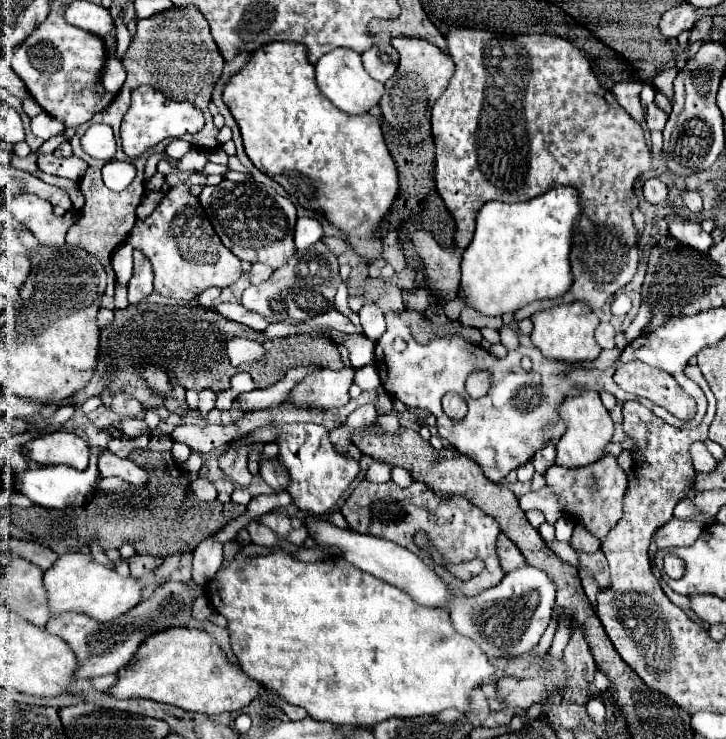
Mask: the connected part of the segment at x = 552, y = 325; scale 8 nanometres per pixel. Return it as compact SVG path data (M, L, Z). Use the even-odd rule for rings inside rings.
M564 303L550 307L546 311L538 311L532 317L532 343L542 351L544 357L556 359L556 361L568 361L568 363L582 363L592 361L600 355L600 347L594 339L594 329L600 323L598 317L586 307L586 303Z

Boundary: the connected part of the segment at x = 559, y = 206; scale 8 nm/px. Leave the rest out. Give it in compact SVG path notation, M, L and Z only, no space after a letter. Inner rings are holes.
M556 187L524 203L484 203L476 215L476 235L462 255L462 303L496 317L538 299L562 297L572 285L568 255L572 223L578 217L578 195L572 187Z

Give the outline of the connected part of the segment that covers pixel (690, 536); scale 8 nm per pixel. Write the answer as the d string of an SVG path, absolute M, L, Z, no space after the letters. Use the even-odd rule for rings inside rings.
M670 519L668 523L664 523L662 529L658 529L654 533L654 543L660 551L666 549L674 549L674 547L684 547L684 545L692 545L698 535L702 533L704 525L698 521L680 521L680 519Z

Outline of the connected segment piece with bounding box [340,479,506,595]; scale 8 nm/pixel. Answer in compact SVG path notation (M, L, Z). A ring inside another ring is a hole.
M364 479L356 485L356 489L346 499L346 503L342 505L340 511L352 531L382 537L382 539L398 543L400 547L410 549L412 553L422 557L422 561L426 565L432 565L432 571L436 575L442 575L442 579L446 579L446 583L450 583L450 587L454 587L454 591L458 591L462 595L478 595L480 591L498 585L502 581L502 577L506 575L502 571L498 555L496 555L496 537L500 535L498 523L494 521L494 517L486 515L480 507L472 505L462 495L442 499L442 495L436 495L424 483L418 483L418 481L414 481L410 487L402 489L394 481L374 485ZM418 531L424 531L428 535L430 545L444 557L446 563L466 563L466 561L472 561L478 557L486 563L484 571L468 581L456 579L448 571L448 567L438 567L432 561L430 553L426 549L420 549L414 543L414 535Z

